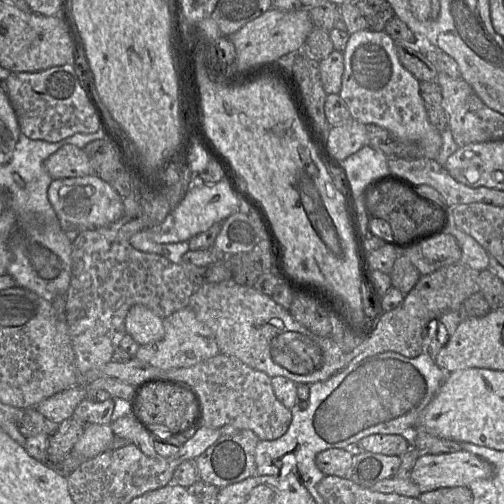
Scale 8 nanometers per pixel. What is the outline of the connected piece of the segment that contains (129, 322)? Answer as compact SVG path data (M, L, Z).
M133 305L125 318L126 333L139 345L154 344L164 337L162 319L144 305Z

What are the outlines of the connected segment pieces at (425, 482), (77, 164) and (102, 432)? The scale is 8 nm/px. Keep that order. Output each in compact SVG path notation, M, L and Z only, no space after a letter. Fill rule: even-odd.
M460 450L436 455L420 454L410 471L410 478L423 493L445 487L469 487L471 482L491 478L493 474L489 462Z
M72 144L62 146L45 159L44 168L52 179L84 177L94 174L84 150Z
M108 424L87 425L79 440L75 443L72 453L84 459L91 459L110 450L114 433Z

